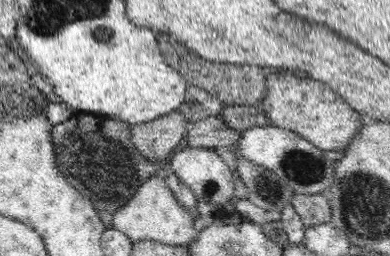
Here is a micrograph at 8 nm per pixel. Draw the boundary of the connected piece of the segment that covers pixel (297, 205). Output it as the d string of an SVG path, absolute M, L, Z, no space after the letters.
M295 193L291 204L301 216L304 226L311 227L327 223L332 218L331 206L327 194L302 194Z

